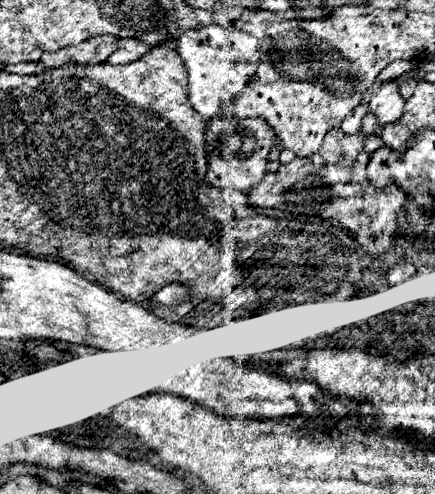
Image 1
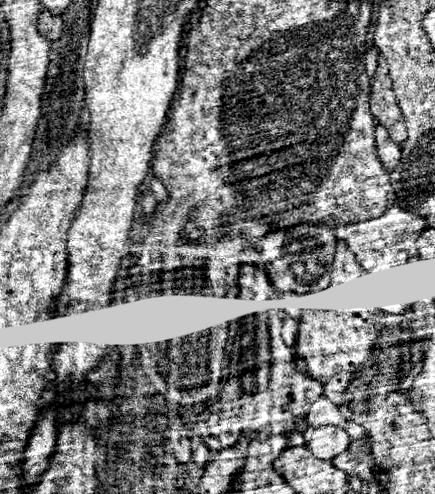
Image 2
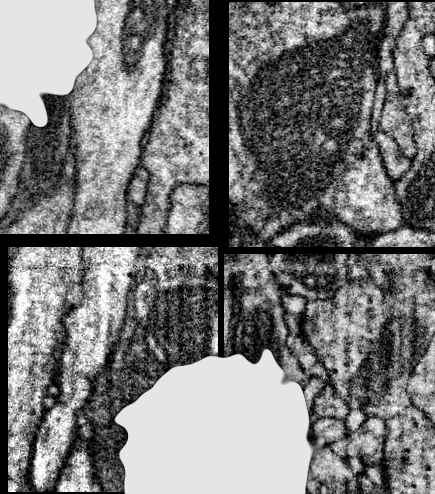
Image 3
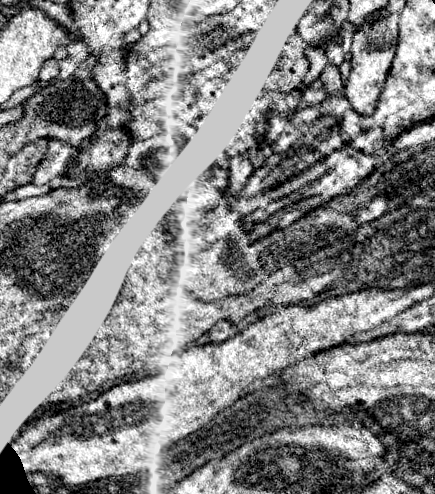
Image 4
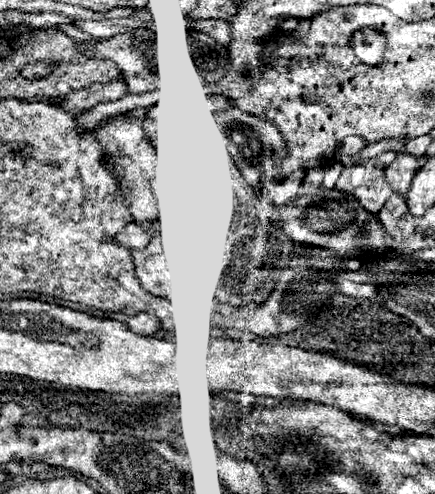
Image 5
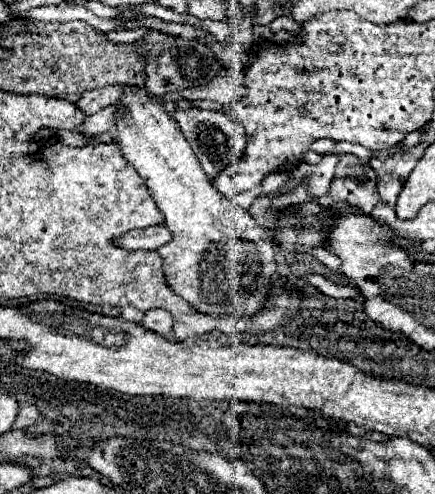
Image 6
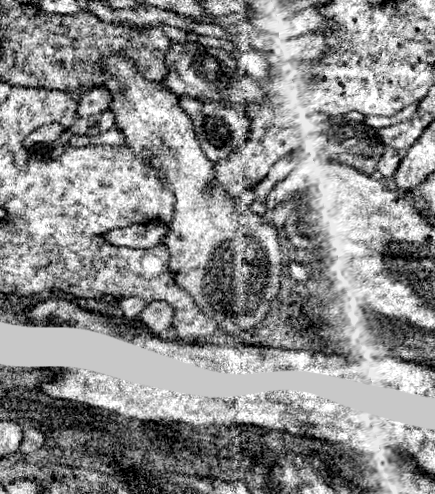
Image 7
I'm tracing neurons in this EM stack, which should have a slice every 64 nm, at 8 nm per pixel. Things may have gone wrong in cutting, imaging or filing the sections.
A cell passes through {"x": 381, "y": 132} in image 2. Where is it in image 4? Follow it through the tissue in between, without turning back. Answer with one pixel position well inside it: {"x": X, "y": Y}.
{"x": 61, "y": 154}

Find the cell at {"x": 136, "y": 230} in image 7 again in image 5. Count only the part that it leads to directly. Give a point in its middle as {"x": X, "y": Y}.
{"x": 134, "y": 236}

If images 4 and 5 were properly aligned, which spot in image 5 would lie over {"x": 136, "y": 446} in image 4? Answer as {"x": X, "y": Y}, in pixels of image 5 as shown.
{"x": 20, "y": 354}

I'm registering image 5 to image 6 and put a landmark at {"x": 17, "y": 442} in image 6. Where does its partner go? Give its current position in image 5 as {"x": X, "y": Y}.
{"x": 7, "y": 443}

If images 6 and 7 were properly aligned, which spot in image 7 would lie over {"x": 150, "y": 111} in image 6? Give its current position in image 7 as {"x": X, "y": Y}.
{"x": 156, "y": 108}

